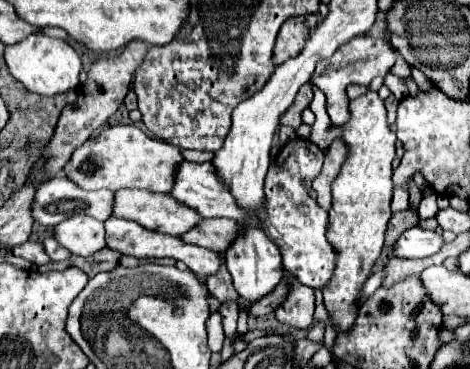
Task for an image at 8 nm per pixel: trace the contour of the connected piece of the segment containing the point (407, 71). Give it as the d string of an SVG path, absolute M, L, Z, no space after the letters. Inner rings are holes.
M397 54L397 62L395 66L391 68L393 74L397 74L399 78L411 78L411 66L401 58L401 54Z

